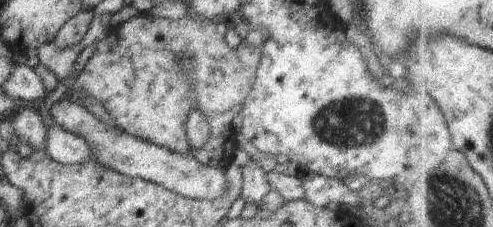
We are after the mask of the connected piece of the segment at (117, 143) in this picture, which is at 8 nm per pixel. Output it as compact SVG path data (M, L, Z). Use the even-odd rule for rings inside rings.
M68 99L54 104L50 114L54 120L53 123L65 131L83 138L89 146L92 159L106 168L111 168L132 178L141 178L156 183L186 198L214 200L223 195L226 186L224 169L202 164L191 153L179 155L151 142L145 142L137 136L133 137L120 128L105 125L87 108L74 104Z

